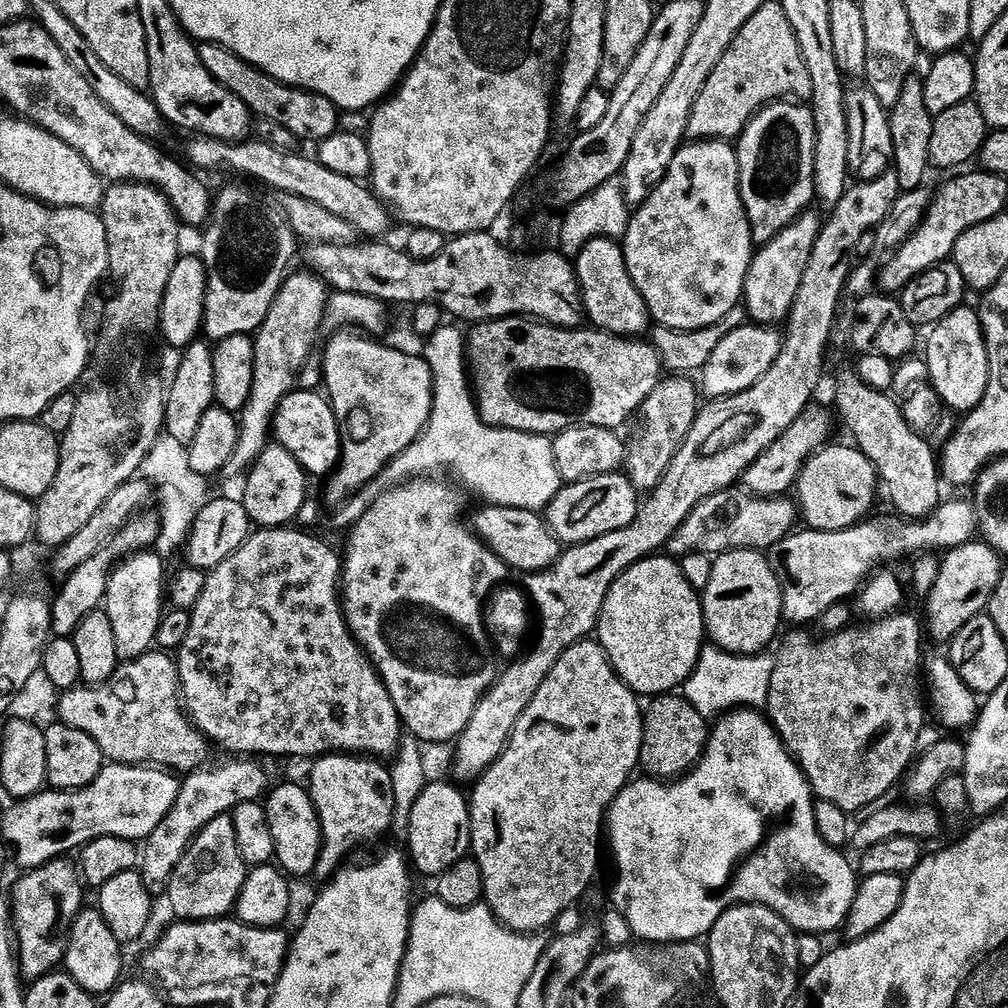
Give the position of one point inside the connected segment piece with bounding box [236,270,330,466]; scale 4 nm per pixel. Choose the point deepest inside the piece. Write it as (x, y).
(285, 338)

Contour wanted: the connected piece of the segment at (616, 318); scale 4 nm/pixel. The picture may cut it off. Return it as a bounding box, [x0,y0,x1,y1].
[574,236,650,338]

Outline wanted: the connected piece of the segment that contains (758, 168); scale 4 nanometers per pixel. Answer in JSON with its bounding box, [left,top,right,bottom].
[738,102,816,246]

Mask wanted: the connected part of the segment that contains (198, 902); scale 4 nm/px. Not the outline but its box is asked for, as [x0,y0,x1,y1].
[166,815,249,921]

